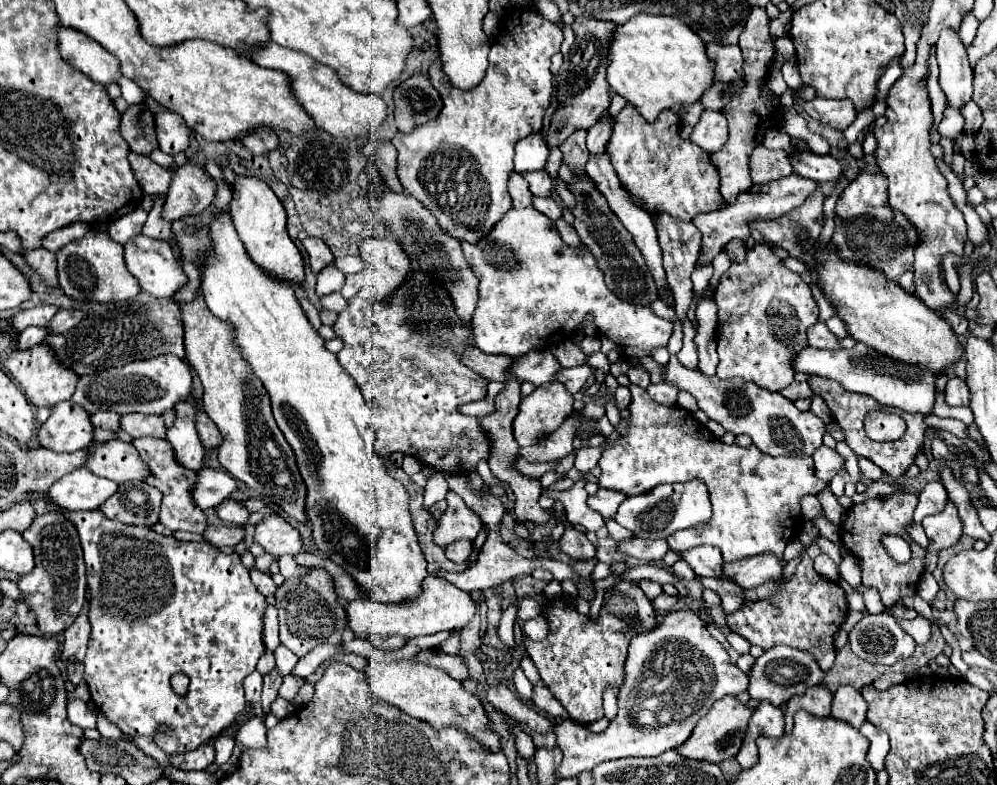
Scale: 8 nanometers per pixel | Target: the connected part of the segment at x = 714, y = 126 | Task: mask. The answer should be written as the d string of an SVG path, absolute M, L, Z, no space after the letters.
M704 111L690 135L690 141L706 149L708 153L718 151L726 143L726 139L728 139L728 129L722 111Z

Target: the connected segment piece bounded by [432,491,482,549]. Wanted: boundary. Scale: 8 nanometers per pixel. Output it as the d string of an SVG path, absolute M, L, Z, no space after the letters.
M448 491L446 501L448 501L448 509L440 517L432 533L434 543L446 549L450 543L456 543L460 539L474 541L482 529L482 519L472 509L468 509L466 503L462 503L462 499L454 491Z

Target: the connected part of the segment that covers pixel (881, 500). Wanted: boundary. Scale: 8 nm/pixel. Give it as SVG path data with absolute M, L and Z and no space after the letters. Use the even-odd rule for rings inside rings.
M896 491L888 497L878 497L878 499L868 499L862 505L852 505L848 509L846 521L842 523L842 543L848 551L852 551L854 555L858 555L860 563L862 563L862 585L864 587L876 587L880 593L880 599L884 603L886 609L894 607L898 599L902 597L912 597L916 595L916 583L918 577L922 575L922 559L924 559L924 549L914 543L910 539L910 535L906 533L906 523L912 521L912 513L914 507L918 503L918 495L908 493L908 491ZM884 533L892 533L892 535L900 535L904 537L910 547L912 547L912 559L904 565L896 563L894 559L888 557L886 549L880 543L880 537Z

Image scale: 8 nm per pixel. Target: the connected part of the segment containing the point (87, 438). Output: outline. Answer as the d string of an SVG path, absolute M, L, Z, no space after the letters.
M62 401L52 409L48 421L38 429L36 441L40 447L58 453L86 449L92 441L90 415L76 403Z

